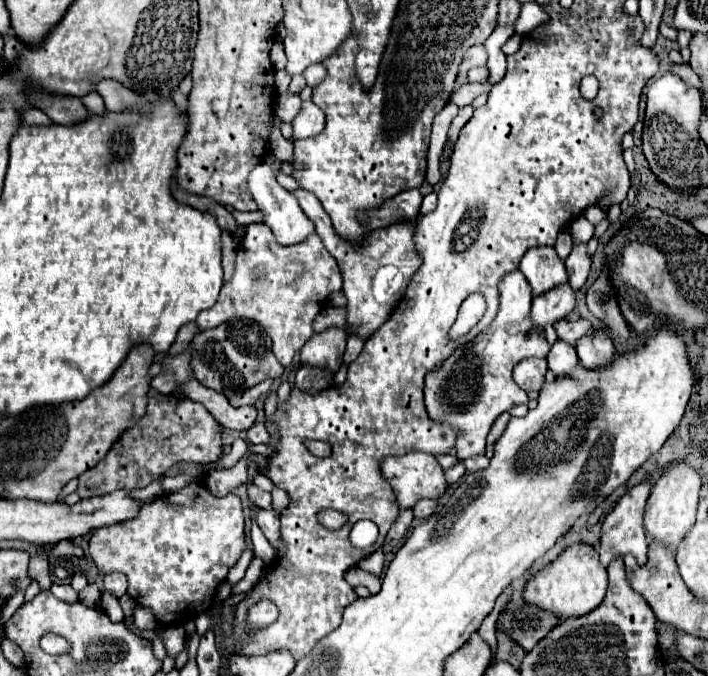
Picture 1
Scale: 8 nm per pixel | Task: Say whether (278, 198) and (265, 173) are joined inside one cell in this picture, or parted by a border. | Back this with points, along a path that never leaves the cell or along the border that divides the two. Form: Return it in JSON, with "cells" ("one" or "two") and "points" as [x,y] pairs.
{"cells":"one","points":[[279,197]]}

